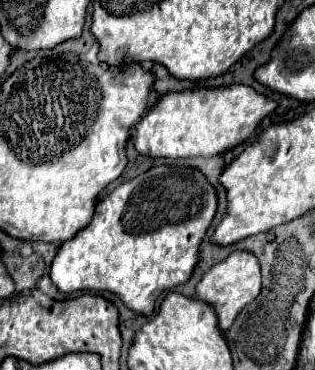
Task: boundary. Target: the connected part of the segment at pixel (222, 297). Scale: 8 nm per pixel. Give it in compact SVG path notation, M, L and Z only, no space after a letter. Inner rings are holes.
M233 251L225 261L213 265L207 273L203 273L201 281L195 287L195 299L209 303L215 309L217 325L221 331L231 327L231 321L239 315L243 305L253 301L261 291L261 269L257 257L249 251Z

